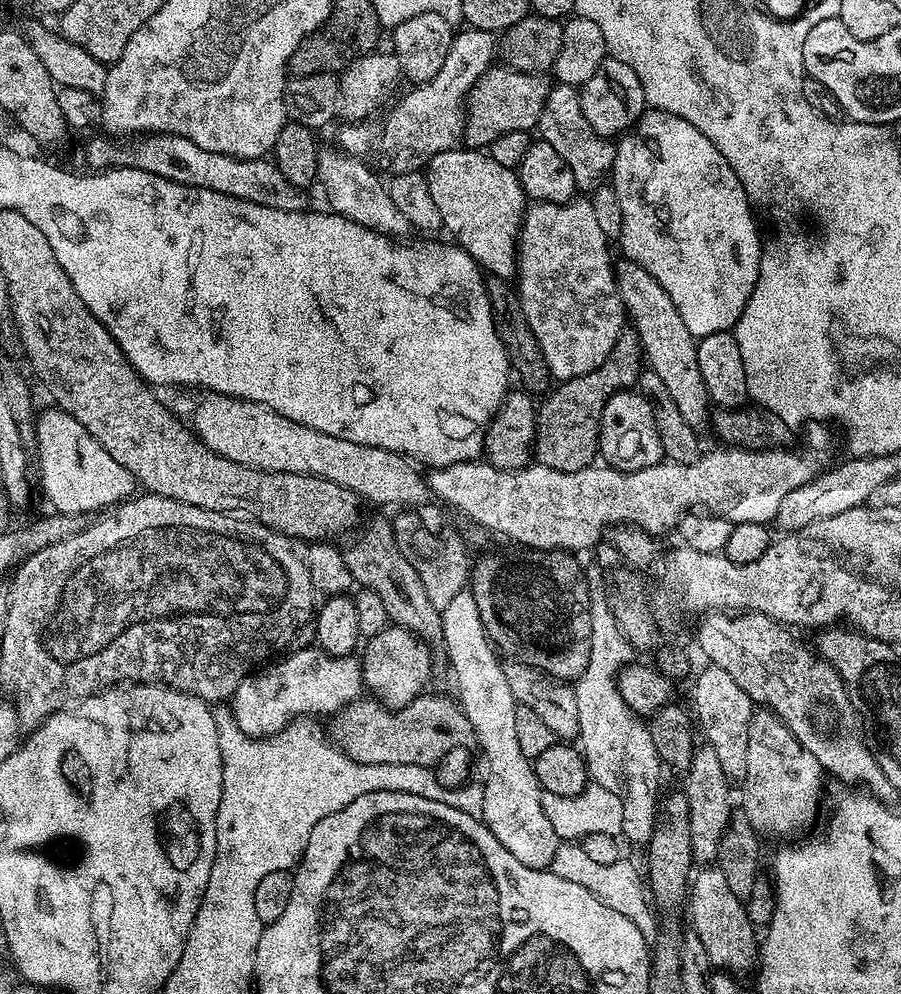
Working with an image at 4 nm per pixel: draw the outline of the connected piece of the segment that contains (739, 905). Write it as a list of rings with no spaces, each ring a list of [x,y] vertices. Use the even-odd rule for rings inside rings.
[[[704,866],[690,881],[690,891],[686,897],[686,913],[692,919],[691,931],[706,949],[712,968],[733,974],[751,973],[758,964],[758,932],[753,928],[745,901],[740,900],[730,890],[726,874],[718,866]]]

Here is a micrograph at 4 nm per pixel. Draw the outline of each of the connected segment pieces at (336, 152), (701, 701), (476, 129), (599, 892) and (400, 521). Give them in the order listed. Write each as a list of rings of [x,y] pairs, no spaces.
[[[326,146],[320,148],[318,158],[319,187],[324,187],[324,196],[328,199],[327,207],[337,216],[350,218],[350,222],[358,222],[367,228],[373,228],[389,238],[404,238],[410,232],[410,225],[406,214],[394,206],[394,198],[390,198],[385,181],[380,181],[361,159],[347,155],[339,147]]]
[[[708,664],[699,672],[700,669],[695,673],[696,685],[692,688],[692,704],[696,707],[696,710],[694,709],[695,723],[701,733],[704,731],[703,739],[706,743],[714,746],[722,765],[722,774],[726,774],[726,778],[733,785],[743,785],[750,750],[750,722],[754,711],[754,701],[750,698],[750,694],[746,694],[746,690],[742,690],[742,686],[738,686],[738,682],[734,682],[734,678],[730,678],[730,674],[726,674],[726,670],[722,670],[717,664]]]
[[[493,66],[484,71],[468,93],[463,143],[469,149],[484,150],[494,138],[502,138],[502,134],[531,133],[539,125],[542,106],[546,106],[548,78],[535,72],[516,72],[507,66]]]
[[[561,842],[552,859],[550,870],[558,874],[558,878],[566,878],[566,882],[578,882],[580,888],[590,890],[590,894],[594,894],[598,902],[610,906],[610,910],[618,910],[618,914],[626,914],[626,918],[630,918],[630,922],[634,922],[634,926],[642,930],[642,938],[649,946],[656,943],[658,916],[650,903],[641,869],[639,872],[628,858],[621,858],[618,862],[610,862],[605,866],[593,862],[586,854],[586,850],[580,848],[579,843]]]
[[[400,510],[396,520],[391,521],[392,533],[398,542],[398,550],[406,557],[406,562],[418,570],[418,578],[422,578],[422,586],[430,597],[430,606],[443,610],[451,599],[459,592],[465,591],[470,584],[470,559],[464,544],[448,532],[443,536],[424,525],[424,520],[416,510]]]

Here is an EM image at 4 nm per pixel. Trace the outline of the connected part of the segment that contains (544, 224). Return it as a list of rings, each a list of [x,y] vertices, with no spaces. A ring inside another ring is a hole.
[[[589,199],[565,204],[537,201],[523,213],[517,236],[517,296],[551,377],[557,381],[597,369],[624,331],[626,313],[609,247]]]

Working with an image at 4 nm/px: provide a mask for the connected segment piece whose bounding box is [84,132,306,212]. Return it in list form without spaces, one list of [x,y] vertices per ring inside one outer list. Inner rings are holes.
[[[165,132],[140,134],[135,138],[119,139],[111,135],[96,136],[84,148],[84,160],[92,170],[146,170],[150,174],[158,174],[172,184],[185,184],[195,188],[214,190],[218,194],[226,194],[230,198],[238,198],[246,202],[254,202],[258,206],[266,206],[274,210],[286,212],[303,212],[305,193],[301,189],[290,186],[286,178],[276,169],[271,159],[243,160],[226,154],[214,154],[214,150],[202,150],[190,138],[182,138]]]

